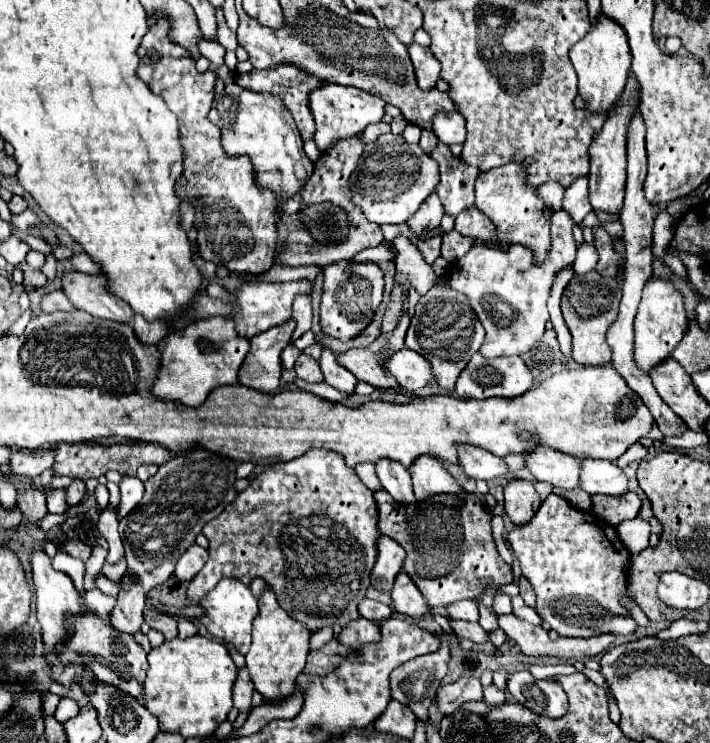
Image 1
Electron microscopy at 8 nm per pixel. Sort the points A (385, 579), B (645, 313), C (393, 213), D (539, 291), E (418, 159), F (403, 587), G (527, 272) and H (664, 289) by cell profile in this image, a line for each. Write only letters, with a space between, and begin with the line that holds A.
A
B H
C E
D G
F

